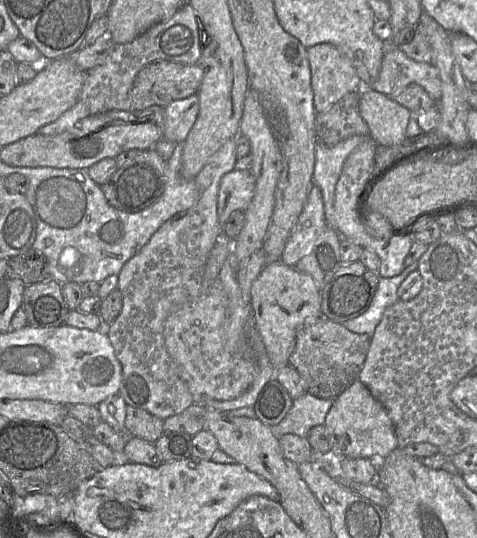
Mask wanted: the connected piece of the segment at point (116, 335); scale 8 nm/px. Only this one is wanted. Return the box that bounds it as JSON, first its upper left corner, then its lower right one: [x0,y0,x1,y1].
[107,135,238,420]

